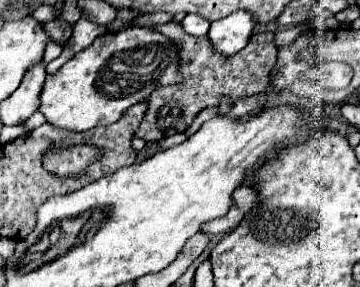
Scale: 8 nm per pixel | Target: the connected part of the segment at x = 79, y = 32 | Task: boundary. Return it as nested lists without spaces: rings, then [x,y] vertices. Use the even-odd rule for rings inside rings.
[[[79,19],[79,21],[73,25],[73,35],[71,35],[71,39],[69,39],[69,47],[65,47],[63,53],[61,53],[55,61],[51,61],[51,63],[47,65],[47,73],[53,73],[53,71],[59,69],[61,65],[65,65],[75,53],[83,51],[87,45],[93,43],[93,39],[97,39],[97,37],[103,35],[105,31],[107,31],[107,27],[101,27],[101,31],[99,31],[99,25],[95,25],[95,23],[87,21],[87,19]]]

